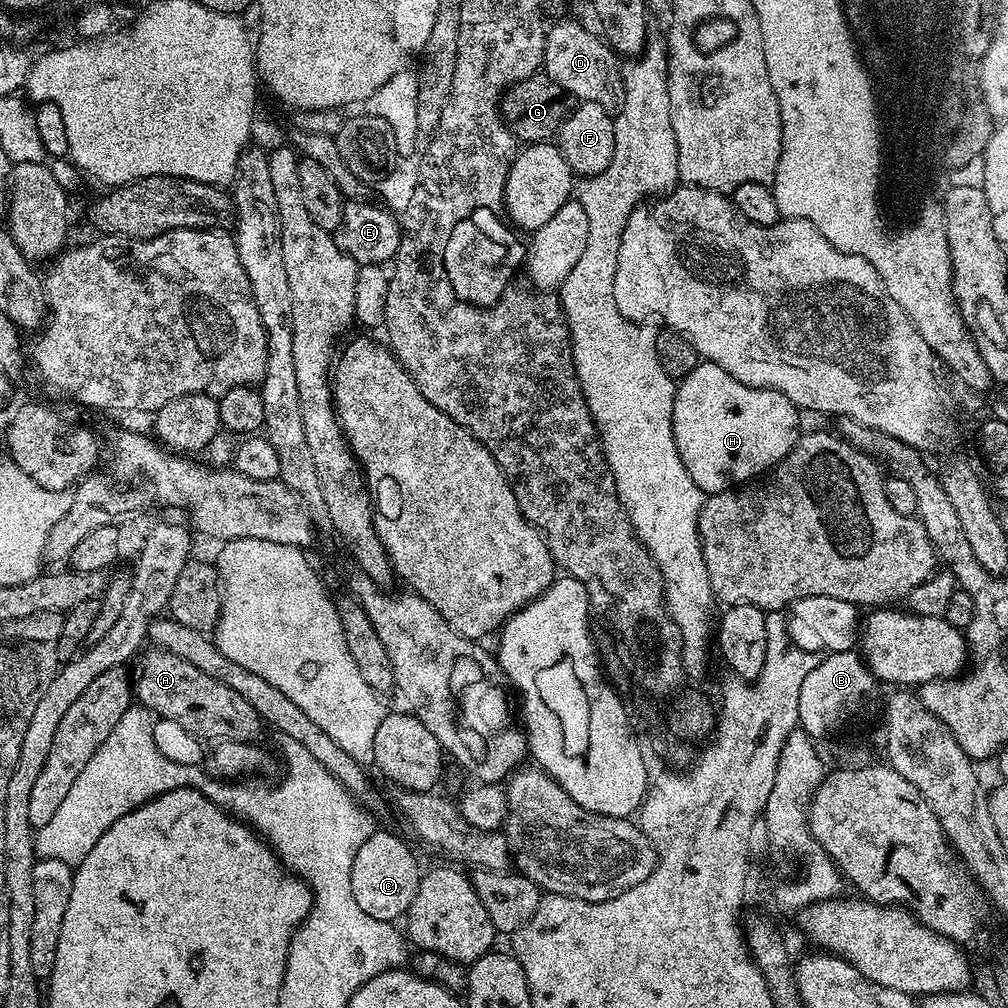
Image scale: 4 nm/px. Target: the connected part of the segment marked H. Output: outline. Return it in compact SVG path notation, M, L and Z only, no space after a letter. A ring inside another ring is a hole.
M700 362L676 384L672 429L682 466L686 466L686 474L694 478L694 482L704 493L715 494L747 485L763 477L784 460L802 435L800 416L801 413L792 405L790 398L786 398L781 392L769 388L751 388L722 370L722 366Z

